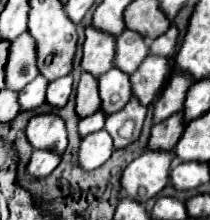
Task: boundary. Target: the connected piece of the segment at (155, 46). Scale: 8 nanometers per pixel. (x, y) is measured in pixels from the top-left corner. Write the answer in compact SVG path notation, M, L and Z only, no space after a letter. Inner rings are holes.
M172 26L170 30L166 30L162 36L158 36L156 40L150 42L150 54L160 54L160 56L174 56L178 46L178 30L176 26Z

